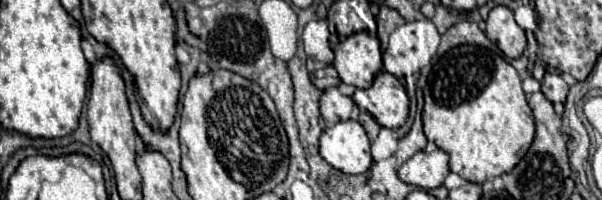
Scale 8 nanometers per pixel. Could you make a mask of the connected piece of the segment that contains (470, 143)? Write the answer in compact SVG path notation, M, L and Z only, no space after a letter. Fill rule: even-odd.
M457 45L449 49L433 65L423 93L425 93L423 127L427 139L433 141L451 157L449 169L469 183L483 183L511 171L523 159L523 155L533 143L535 123L531 107L527 105L527 97L521 89L521 79L511 63L507 63L501 55L485 47Z

